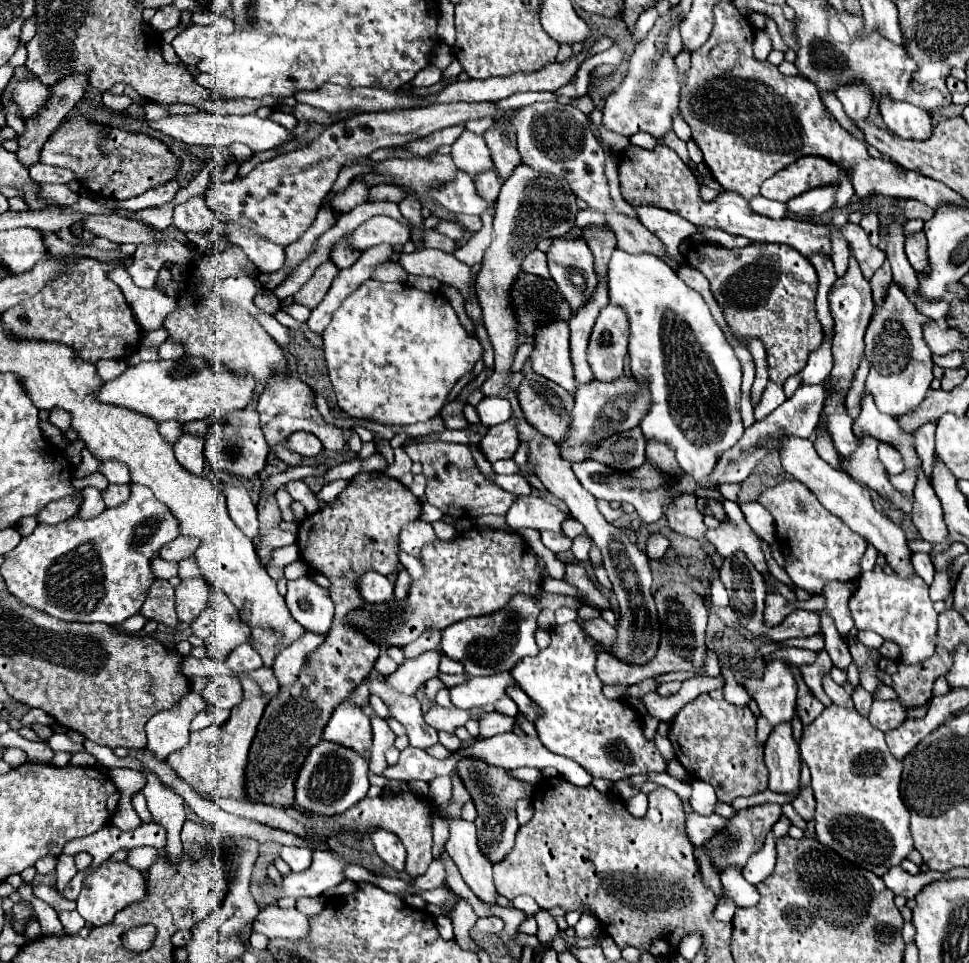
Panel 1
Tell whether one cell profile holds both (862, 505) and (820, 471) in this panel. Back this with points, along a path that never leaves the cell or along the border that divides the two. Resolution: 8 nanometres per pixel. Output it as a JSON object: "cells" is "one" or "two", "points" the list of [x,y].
{"cells":"one","points":[[843,486]]}

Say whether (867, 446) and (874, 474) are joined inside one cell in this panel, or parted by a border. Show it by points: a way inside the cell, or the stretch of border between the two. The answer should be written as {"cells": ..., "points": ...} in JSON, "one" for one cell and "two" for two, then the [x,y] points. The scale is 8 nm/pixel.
{"cells":"one","points":[[867,461]]}

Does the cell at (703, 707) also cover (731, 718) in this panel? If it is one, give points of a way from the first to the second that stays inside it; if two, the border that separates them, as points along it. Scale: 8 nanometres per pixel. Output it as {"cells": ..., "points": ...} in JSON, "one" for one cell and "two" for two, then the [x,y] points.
{"cells":"one","points":[[729,721]]}

